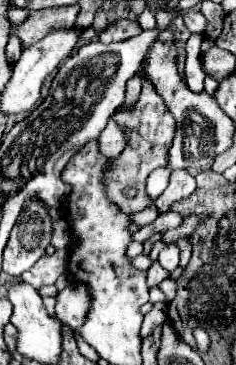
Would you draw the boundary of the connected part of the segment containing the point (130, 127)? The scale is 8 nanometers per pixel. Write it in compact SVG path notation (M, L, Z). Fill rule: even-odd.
M144 79L144 87L142 87L140 99L134 105L134 109L116 111L114 121L126 129L126 133L130 135L130 141L128 141L128 147L124 149L124 153L112 161L112 169L106 173L106 193L114 203L120 203L126 213L136 213L150 205L150 197L144 191L144 183L146 183L146 177L156 167L166 165L166 153L174 139L176 121L174 121L172 113L168 111L164 99L156 93L152 81L148 81L148 79ZM126 187L134 187L138 191L138 195L132 199L126 197Z

